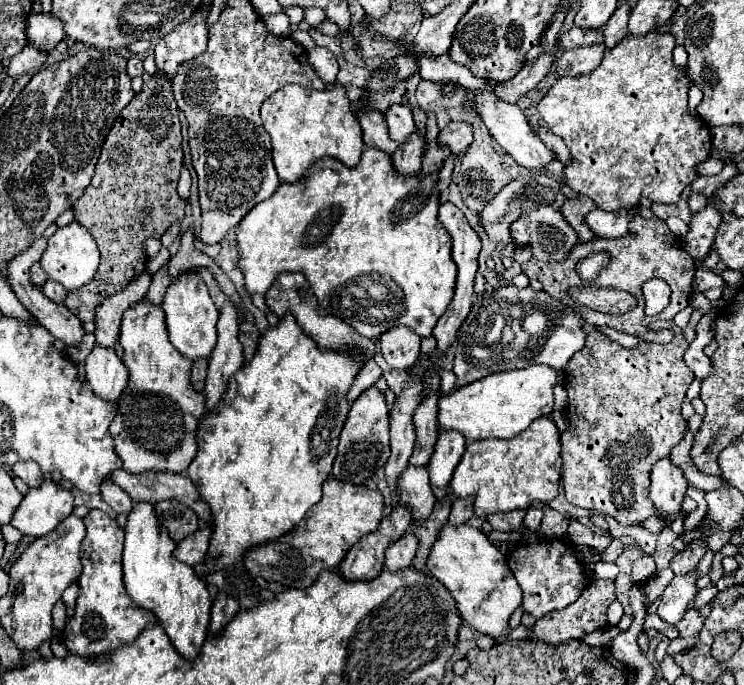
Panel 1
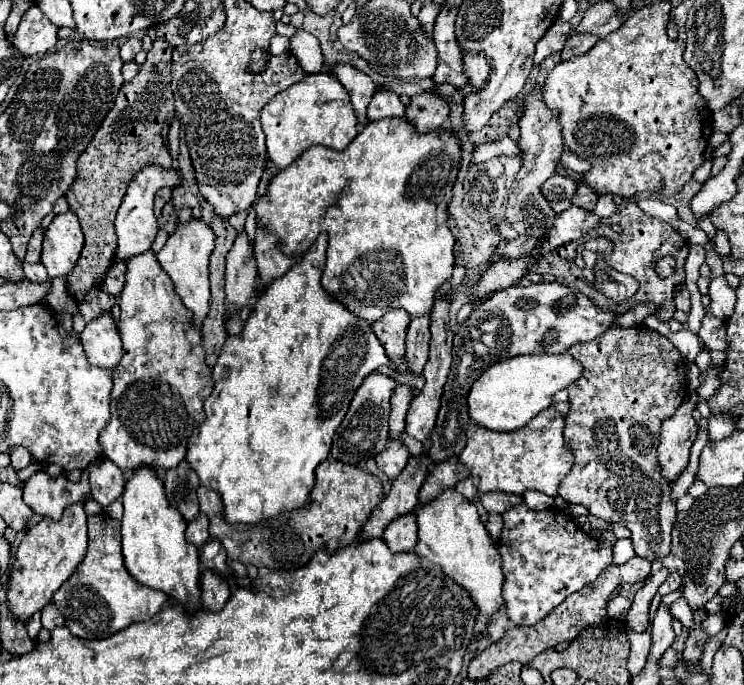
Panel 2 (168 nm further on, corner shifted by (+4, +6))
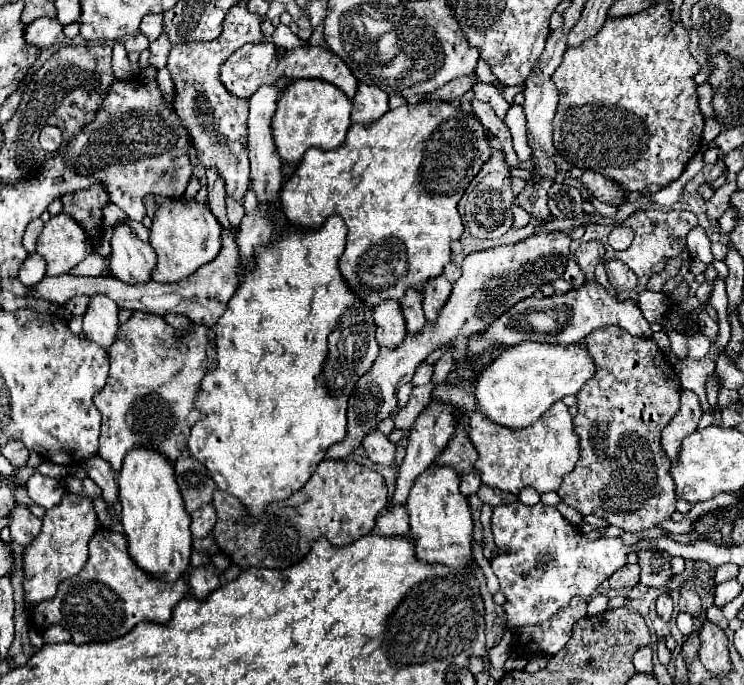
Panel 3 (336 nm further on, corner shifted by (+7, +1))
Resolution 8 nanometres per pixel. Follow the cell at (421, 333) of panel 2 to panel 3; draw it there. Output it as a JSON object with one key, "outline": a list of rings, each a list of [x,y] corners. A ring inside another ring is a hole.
{"outline":[[[406,291],[408,295],[402,299],[402,313],[406,319],[406,333],[408,335],[416,335],[422,331],[422,327],[426,325],[424,319],[424,311],[422,311],[422,293],[420,291]]]}

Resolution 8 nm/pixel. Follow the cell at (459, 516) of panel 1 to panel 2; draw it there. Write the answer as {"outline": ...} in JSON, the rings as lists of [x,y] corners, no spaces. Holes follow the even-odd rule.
{"outline":[[[465,478],[465,480],[461,480],[461,482],[457,482],[457,486],[455,486],[455,490],[461,494],[461,496],[465,496],[467,500],[473,500],[475,496],[477,496],[477,480],[475,478]]]}

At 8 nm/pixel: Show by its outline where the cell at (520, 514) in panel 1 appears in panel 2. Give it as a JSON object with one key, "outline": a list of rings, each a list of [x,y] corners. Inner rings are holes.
{"outline":[[[489,492],[489,494],[481,494],[481,504],[485,506],[487,512],[495,512],[495,514],[503,514],[509,508],[517,506],[523,502],[523,498],[519,494],[501,494],[501,492]]]}

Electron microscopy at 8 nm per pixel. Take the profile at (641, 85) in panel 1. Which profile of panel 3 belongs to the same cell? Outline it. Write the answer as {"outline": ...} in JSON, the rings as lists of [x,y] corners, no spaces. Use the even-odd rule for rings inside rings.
{"outline":[[[660,3],[660,5],[654,5],[654,7],[648,7],[636,15],[628,15],[628,17],[622,17],[622,19],[608,19],[602,27],[602,31],[582,43],[582,47],[574,47],[574,49],[568,49],[564,53],[564,59],[560,63],[560,67],[552,73],[552,81],[556,83],[558,87],[558,93],[560,93],[560,103],[558,103],[558,111],[556,111],[556,117],[552,121],[554,125],[554,147],[556,151],[574,167],[580,167],[580,169],[602,169],[602,175],[610,181],[614,181],[616,185],[620,185],[622,189],[626,191],[644,191],[646,185],[650,183],[656,183],[656,185],[668,185],[670,181],[678,179],[682,175],[682,171],[686,169],[686,163],[700,151],[700,145],[702,145],[702,127],[704,127],[704,117],[698,109],[698,95],[696,95],[696,83],[694,83],[694,75],[698,73],[698,63],[696,59],[690,55],[688,51],[688,31],[684,29],[682,23],[672,23],[670,19],[670,9],[668,5]]]}

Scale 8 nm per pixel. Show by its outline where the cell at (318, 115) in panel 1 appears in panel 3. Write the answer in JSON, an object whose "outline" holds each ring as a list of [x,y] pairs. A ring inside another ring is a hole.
{"outline":[[[296,79],[290,87],[284,89],[276,103],[276,113],[272,117],[272,135],[274,145],[282,163],[298,165],[302,155],[310,147],[318,147],[324,151],[334,151],[342,147],[346,133],[352,125],[350,121],[352,101],[338,91],[338,87],[320,81],[320,79]]]}

